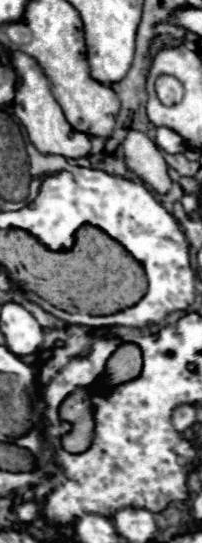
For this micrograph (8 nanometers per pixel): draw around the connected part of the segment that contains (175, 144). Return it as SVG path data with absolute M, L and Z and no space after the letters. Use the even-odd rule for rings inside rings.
M158 127L156 129L156 145L160 149L164 149L166 153L184 153L186 151L184 139L168 127Z

